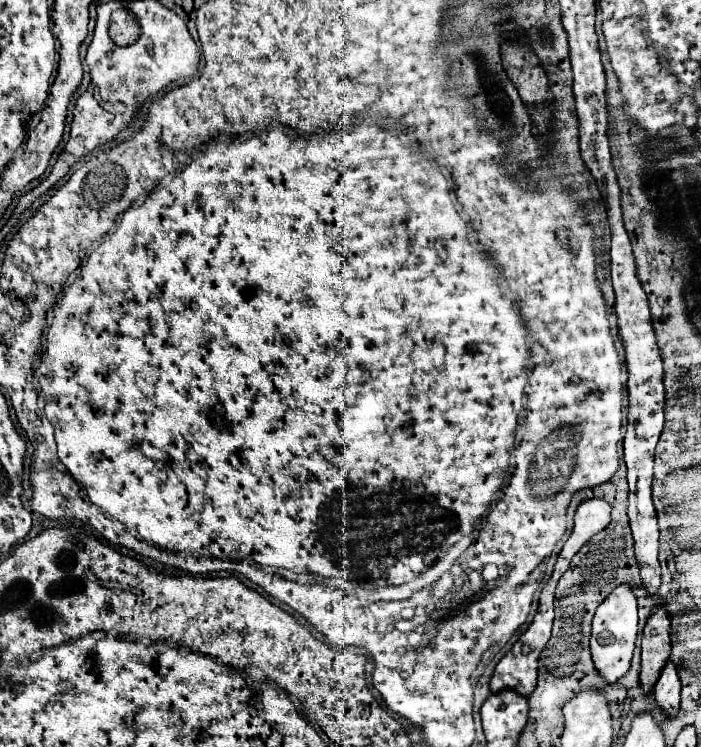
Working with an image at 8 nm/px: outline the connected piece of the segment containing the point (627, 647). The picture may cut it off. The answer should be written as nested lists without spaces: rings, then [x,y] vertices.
[[[623,583],[605,597],[605,601],[597,607],[597,613],[593,617],[591,653],[595,667],[609,683],[617,681],[627,673],[635,649],[635,637],[637,637],[637,597],[633,595],[631,587]]]

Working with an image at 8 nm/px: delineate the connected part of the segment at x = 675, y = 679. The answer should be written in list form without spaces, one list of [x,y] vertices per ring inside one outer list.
[[[669,661],[663,671],[659,681],[653,687],[655,701],[667,715],[677,715],[679,709],[679,691],[681,691],[681,681],[679,681],[679,671],[673,661]]]

